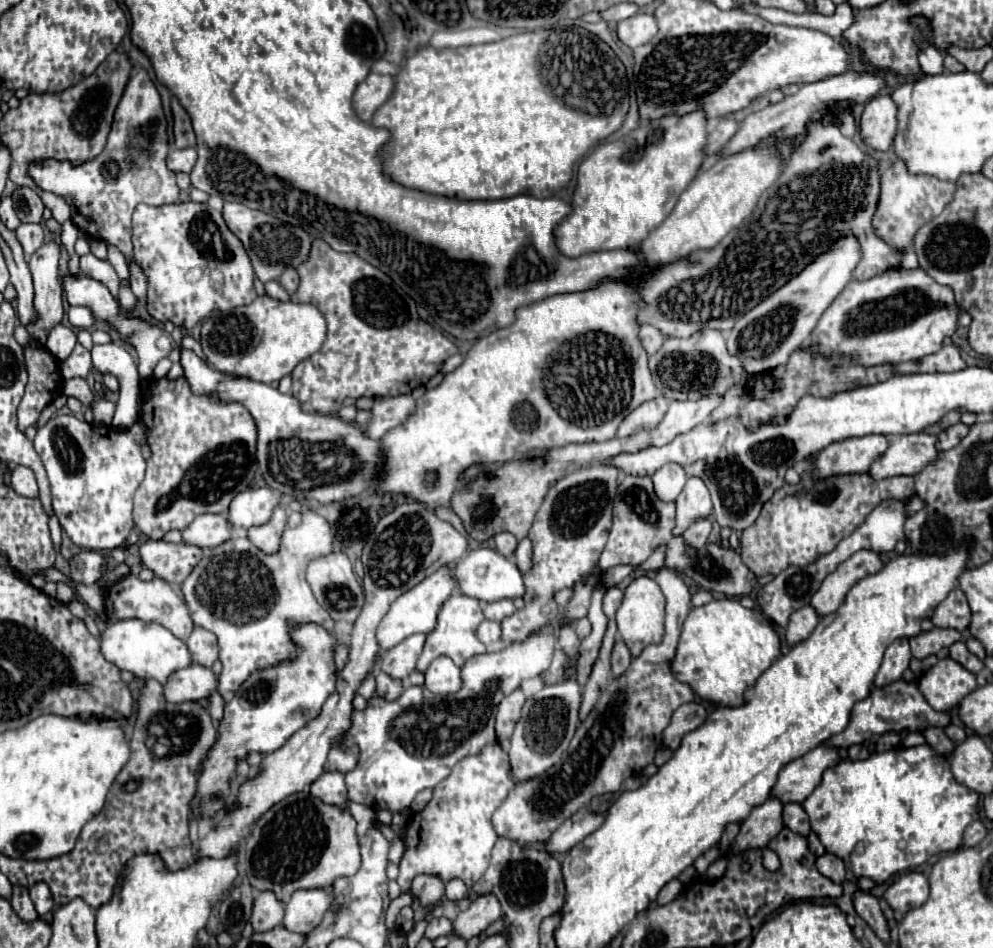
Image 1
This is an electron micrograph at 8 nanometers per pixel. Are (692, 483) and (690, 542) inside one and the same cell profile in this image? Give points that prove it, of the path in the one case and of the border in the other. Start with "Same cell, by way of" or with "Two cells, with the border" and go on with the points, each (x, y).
Two cells, with the border (682, 536), (692, 525), (695, 525), (695, 522), (706, 521), (706, 519), (713, 519)

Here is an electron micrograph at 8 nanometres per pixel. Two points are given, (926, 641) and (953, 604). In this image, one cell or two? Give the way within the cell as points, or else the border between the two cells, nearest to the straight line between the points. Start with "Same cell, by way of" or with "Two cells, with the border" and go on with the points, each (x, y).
Two cells, with the border (934, 627), (951, 627), (955, 628), (955, 630), (959, 630), (959, 632), (962, 632), (964, 634)

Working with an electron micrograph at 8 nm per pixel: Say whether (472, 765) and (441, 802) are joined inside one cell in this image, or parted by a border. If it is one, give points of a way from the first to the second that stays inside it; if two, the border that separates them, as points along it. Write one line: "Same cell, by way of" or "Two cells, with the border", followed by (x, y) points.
Same cell, by way of (467, 774), (457, 789)

